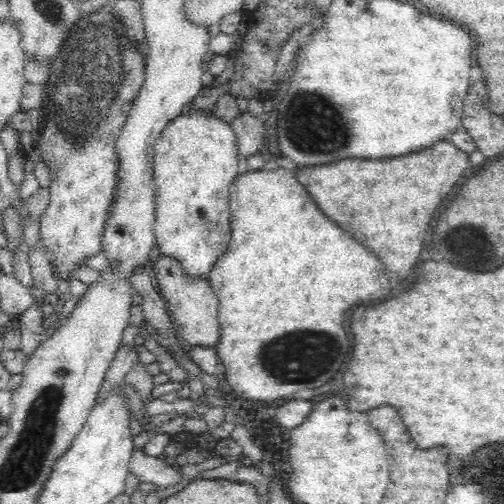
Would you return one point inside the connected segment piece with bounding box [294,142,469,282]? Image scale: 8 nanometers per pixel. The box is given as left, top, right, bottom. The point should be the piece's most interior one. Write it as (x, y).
(386, 204)

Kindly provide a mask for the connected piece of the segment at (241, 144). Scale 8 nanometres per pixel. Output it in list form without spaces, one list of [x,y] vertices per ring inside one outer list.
[[[248,111],[240,112],[231,123],[230,128],[236,135],[237,155],[239,156],[239,174],[249,171],[246,160],[259,152],[264,140],[262,117],[251,116]]]

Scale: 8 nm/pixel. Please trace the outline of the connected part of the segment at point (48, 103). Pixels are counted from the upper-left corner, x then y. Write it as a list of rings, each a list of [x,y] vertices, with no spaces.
[[[106,8],[82,16],[80,22],[68,32],[64,44],[60,44],[57,58],[49,64],[50,74],[44,84],[45,98],[41,107],[46,110],[46,118],[37,126],[33,152],[40,154],[49,168],[50,185],[47,189],[50,202],[38,221],[41,242],[46,248],[45,256],[50,258],[56,271],[55,278],[72,280],[72,271],[82,268],[87,259],[100,253],[103,228],[113,203],[119,167],[115,142],[144,82],[146,58],[139,52],[138,45],[123,35],[122,25],[118,20],[111,20]]]

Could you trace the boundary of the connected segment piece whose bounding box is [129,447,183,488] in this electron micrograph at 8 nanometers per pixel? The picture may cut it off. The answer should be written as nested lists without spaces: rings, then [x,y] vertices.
[[[134,447],[129,460],[129,472],[138,478],[139,482],[150,482],[156,487],[168,488],[182,480],[183,472],[180,466],[168,465],[163,458],[148,456],[142,449]]]

